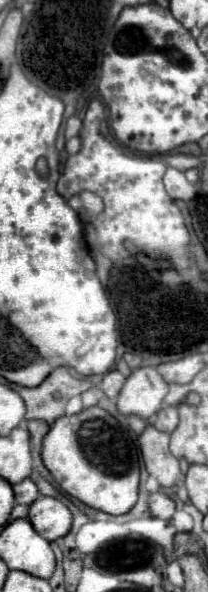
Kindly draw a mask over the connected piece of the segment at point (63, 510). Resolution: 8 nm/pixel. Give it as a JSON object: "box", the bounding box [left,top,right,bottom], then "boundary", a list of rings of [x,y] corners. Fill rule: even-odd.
{"box":[28,495,72,541],"boundary":[[[40,495],[30,505],[28,521],[46,541],[56,541],[70,531],[72,513],[68,511],[68,507],[62,501]]]}

